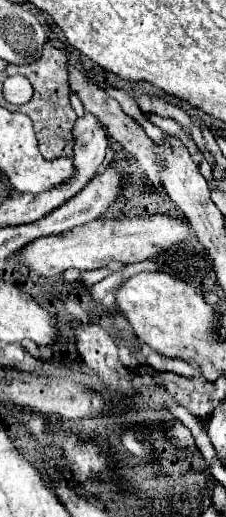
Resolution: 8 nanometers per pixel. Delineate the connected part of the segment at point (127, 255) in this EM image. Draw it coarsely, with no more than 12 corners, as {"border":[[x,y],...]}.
{"border":[[94,220],[24,248],[40,276],[156,258],[188,222]]}

